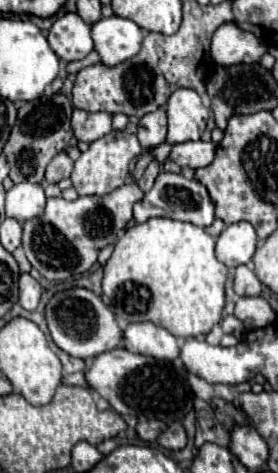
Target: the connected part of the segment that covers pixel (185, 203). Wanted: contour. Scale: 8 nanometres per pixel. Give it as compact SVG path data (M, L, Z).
M163 171L155 179L153 189L149 193L145 193L145 197L139 203L133 205L133 219L137 223L143 223L151 217L169 217L169 219L177 219L177 221L189 221L199 227L209 227L215 219L215 209L213 209L207 189L199 181L195 181L195 179L189 181L183 175Z

